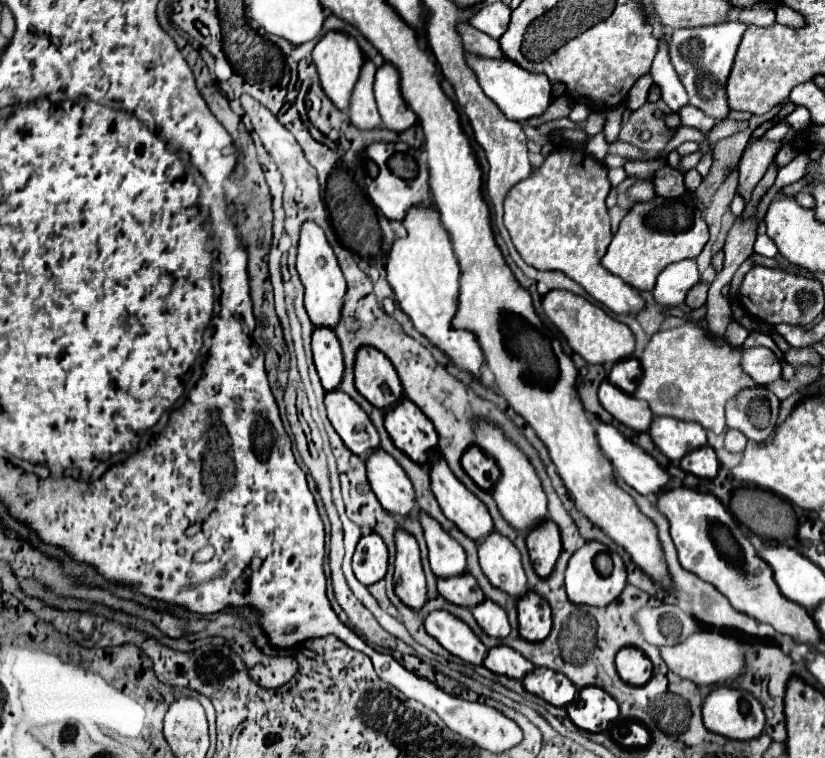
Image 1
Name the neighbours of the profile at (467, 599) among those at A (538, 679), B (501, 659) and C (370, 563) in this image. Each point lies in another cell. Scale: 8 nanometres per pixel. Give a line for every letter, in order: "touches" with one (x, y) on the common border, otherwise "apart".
A: apart
B: apart
C: apart

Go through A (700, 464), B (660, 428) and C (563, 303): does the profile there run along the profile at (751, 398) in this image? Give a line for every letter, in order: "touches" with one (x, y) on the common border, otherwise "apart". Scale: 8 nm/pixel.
A: apart
B: apart
C: apart

